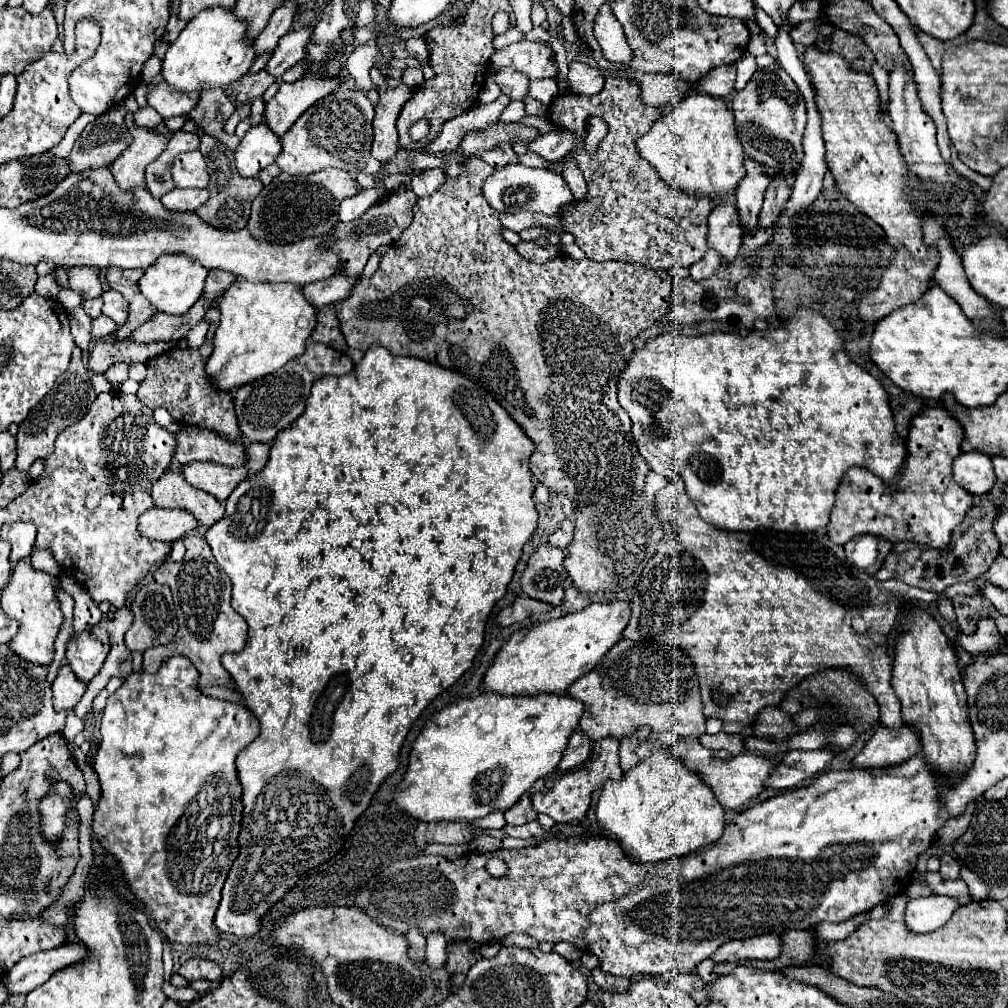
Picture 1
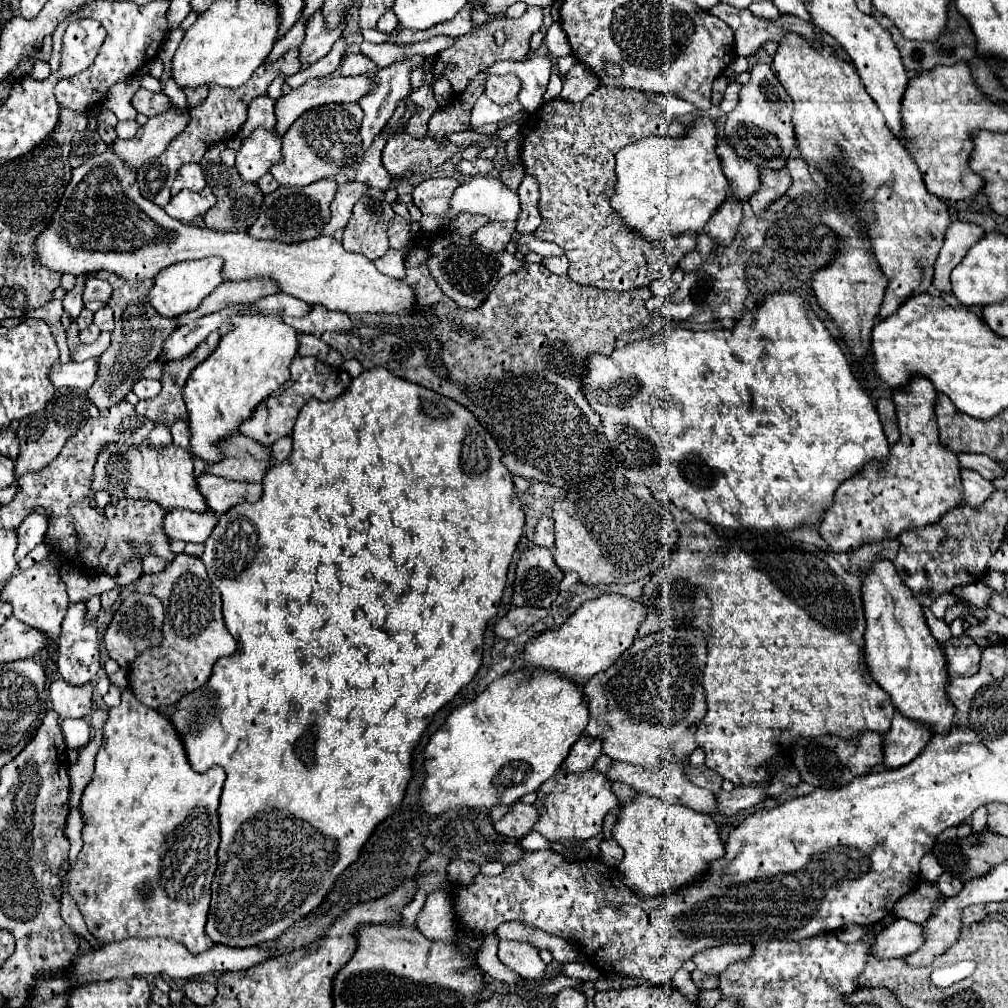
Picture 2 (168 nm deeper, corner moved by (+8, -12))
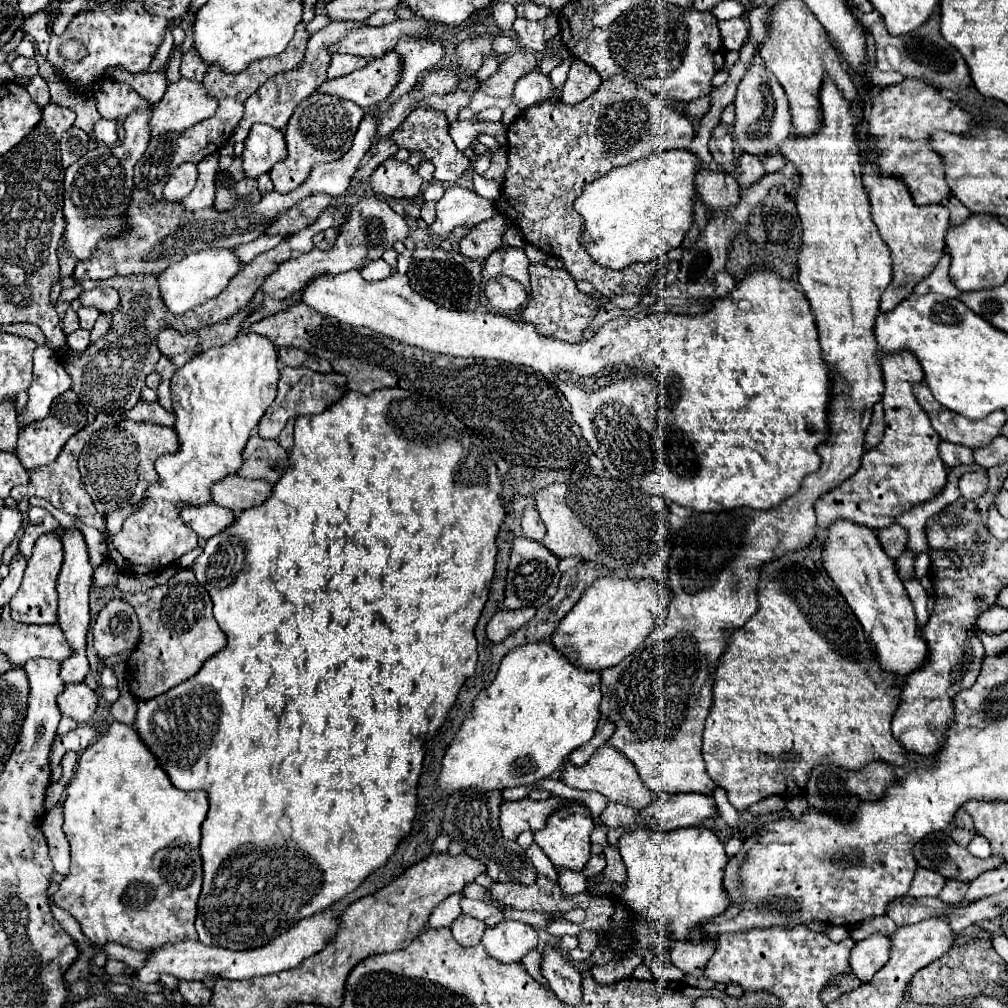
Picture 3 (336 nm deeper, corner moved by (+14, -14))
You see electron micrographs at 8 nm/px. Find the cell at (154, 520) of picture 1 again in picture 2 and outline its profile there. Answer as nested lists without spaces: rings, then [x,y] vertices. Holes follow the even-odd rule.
[[[170,510],[164,514],[162,530],[172,540],[202,544],[210,536],[218,518],[212,512],[196,514],[190,510]]]

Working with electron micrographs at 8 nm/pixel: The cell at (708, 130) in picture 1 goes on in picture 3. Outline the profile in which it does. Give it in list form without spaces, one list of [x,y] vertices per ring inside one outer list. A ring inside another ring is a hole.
[[[686,150],[656,152],[644,160],[614,168],[612,172],[606,172],[604,176],[588,184],[582,196],[574,202],[574,210],[584,220],[580,242],[588,250],[592,260],[604,268],[622,270],[634,262],[652,262],[668,254],[672,248],[678,248],[692,224],[692,196],[696,192],[694,190],[696,166],[698,166],[698,158]]]

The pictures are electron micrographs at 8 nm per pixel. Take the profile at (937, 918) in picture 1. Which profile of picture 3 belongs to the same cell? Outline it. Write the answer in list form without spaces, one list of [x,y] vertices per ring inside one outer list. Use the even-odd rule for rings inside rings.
[[[874,934],[854,944],[848,962],[854,976],[862,982],[868,982],[886,964],[888,956],[890,956],[890,938],[884,934]]]

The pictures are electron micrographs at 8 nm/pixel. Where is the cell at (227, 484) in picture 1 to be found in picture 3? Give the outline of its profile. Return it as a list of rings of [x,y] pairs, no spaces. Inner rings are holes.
[[[226,476],[220,484],[212,486],[212,502],[234,510],[236,514],[256,508],[268,500],[274,484],[266,480],[250,480],[240,476]]]

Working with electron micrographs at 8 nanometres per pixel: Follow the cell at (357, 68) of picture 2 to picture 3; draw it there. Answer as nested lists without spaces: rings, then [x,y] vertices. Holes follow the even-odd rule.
[[[334,54],[332,56],[332,62],[330,62],[330,68],[328,68],[328,80],[332,78],[340,78],[340,76],[346,76],[358,68],[364,68],[368,60],[366,58],[360,58],[360,56],[352,56],[352,54]]]

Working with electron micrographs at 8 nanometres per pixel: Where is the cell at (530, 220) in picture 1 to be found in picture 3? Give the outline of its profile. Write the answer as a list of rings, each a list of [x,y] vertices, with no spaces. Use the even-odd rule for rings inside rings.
[[[494,214],[490,220],[474,226],[462,240],[460,240],[460,254],[468,256],[470,260],[486,262],[486,258],[502,246],[502,232],[508,228],[508,222],[500,214]]]

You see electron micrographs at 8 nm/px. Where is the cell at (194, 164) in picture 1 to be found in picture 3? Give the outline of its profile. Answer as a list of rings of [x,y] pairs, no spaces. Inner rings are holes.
[[[186,162],[186,164],[178,166],[164,186],[164,198],[166,200],[182,200],[184,196],[188,196],[192,192],[196,178],[198,178],[196,164]]]

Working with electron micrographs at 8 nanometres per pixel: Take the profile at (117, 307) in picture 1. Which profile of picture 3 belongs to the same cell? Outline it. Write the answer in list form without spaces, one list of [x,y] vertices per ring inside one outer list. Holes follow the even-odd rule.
[[[80,308],[78,310],[78,318],[80,318],[80,328],[84,330],[92,330],[96,318],[100,316],[100,312],[96,312],[96,308]]]

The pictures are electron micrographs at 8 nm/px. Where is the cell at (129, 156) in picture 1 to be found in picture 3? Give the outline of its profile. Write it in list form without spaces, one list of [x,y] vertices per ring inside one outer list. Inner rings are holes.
[[[180,78],[170,84],[160,104],[152,110],[152,136],[168,130],[184,130],[214,116],[218,100],[208,96],[202,82]]]

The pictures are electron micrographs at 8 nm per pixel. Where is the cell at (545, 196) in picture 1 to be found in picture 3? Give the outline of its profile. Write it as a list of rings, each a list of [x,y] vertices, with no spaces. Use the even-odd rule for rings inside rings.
[[[448,188],[444,196],[436,202],[436,222],[430,230],[438,236],[450,234],[456,226],[476,226],[496,214],[492,200],[478,196],[466,188]]]

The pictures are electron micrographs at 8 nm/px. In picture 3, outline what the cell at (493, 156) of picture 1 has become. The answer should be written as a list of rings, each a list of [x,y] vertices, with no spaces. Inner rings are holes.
[[[426,106],[426,108],[416,108],[408,120],[404,120],[404,124],[392,134],[392,142],[398,148],[406,148],[408,152],[420,152],[422,160],[430,160],[434,164],[434,178],[438,182],[454,182],[460,178],[460,174],[464,174],[470,168],[470,160],[460,154],[460,150],[456,148],[452,136],[448,134],[448,120],[444,112],[436,112],[434,108]]]

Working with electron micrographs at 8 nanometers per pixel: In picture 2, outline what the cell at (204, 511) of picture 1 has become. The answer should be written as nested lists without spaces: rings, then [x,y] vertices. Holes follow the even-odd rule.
[[[176,444],[168,446],[166,450],[156,450],[150,446],[140,446],[138,450],[130,446],[106,446],[94,466],[92,490],[108,490],[114,500],[138,498],[152,500],[160,508],[186,508],[198,514],[208,512],[208,506],[196,488],[192,474],[192,456]]]

